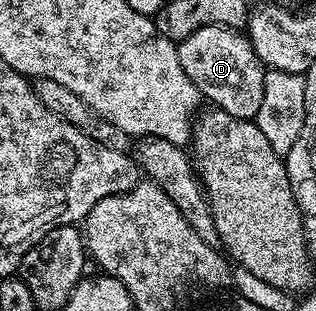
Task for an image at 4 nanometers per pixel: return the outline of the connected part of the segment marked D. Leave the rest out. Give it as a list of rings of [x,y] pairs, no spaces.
[[[225,25],[198,27],[198,31],[177,44],[176,50],[182,71],[190,75],[205,102],[243,121],[256,118],[258,107],[262,107],[266,67],[241,30],[227,29]]]

